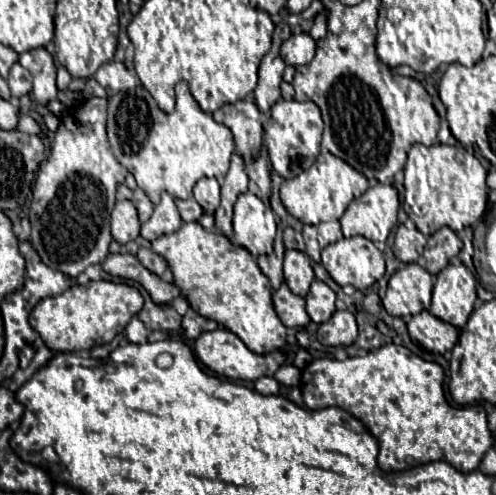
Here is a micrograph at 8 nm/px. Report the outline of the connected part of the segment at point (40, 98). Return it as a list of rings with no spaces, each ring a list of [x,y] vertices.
[[[33,49],[19,57],[19,63],[33,75],[33,91],[31,97],[37,105],[47,105],[57,99],[57,67],[53,57],[45,49]]]

